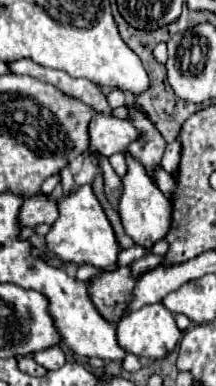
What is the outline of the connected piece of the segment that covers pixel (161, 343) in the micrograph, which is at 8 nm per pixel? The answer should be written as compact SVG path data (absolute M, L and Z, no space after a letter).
M158 302L158 304L142 306L140 310L134 310L128 316L124 316L124 320L120 320L116 326L116 336L118 336L118 344L126 352L156 360L156 358L164 358L168 352L172 352L176 348L176 344L182 338L182 332L178 330L176 322L174 322L174 314L168 312L164 308L164 304Z

